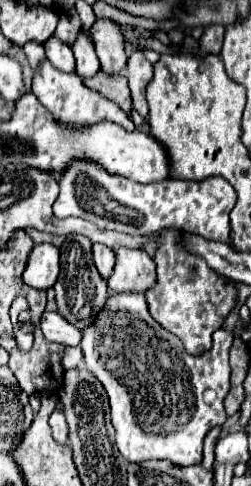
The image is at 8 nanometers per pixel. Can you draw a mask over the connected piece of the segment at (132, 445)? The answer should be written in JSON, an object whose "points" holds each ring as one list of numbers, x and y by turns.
{"points":[[111,294,103,314,95,318,95,324,83,332,81,348,87,370,91,370,103,384,111,404,111,422,117,430,115,442,119,452,129,462,145,460,171,460,177,466,193,466,203,460,201,444,211,426,227,420,223,400,229,392,229,348,233,334,217,330,213,334,213,346,209,352,191,356,185,352,179,338,163,330,153,320,143,294]]}

